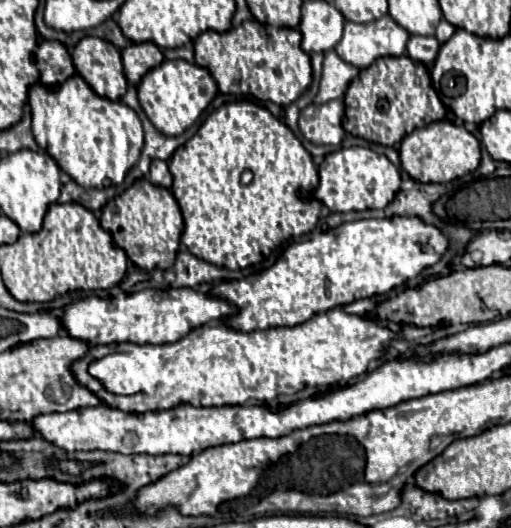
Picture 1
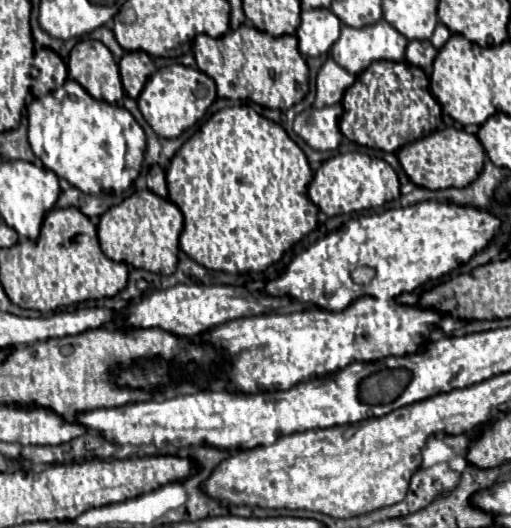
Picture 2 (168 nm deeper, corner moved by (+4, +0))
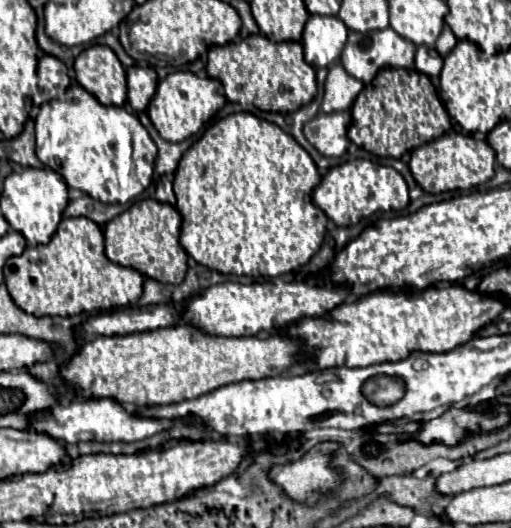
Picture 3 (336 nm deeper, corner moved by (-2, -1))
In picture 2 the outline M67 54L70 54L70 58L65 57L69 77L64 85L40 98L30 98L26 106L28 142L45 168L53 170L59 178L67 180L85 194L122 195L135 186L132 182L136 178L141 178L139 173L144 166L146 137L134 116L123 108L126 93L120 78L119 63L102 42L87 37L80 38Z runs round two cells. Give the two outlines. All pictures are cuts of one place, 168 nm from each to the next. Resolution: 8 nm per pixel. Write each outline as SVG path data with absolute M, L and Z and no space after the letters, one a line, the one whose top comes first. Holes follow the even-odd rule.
M80 38L65 57L69 77L78 82L90 96L110 104L122 104L125 89L119 63L109 48L98 40Z
M68 77L64 85L45 96L30 98L26 106L28 126L28 142L32 152L40 159L41 164L53 170L61 179L67 180L71 186L82 190L85 194L122 195L134 187L134 180L139 179L146 152L144 130L135 121L134 116L123 108L122 104L110 104L90 96L78 82Z

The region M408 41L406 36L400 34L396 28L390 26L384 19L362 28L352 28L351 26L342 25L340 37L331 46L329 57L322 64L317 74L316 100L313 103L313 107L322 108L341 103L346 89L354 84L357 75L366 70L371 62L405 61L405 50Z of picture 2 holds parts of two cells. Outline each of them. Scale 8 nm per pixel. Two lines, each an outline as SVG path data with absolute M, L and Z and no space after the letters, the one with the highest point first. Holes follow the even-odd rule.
M384 19L362 28L352 28L351 26L342 25L340 37L331 46L329 56L339 66L348 70L350 74L360 75L374 61L405 61L405 50L408 41L406 36L400 34L396 28L390 26Z
M330 56L322 64L316 78L316 100L313 107L322 108L339 104L346 89L356 81L357 75L339 66Z

